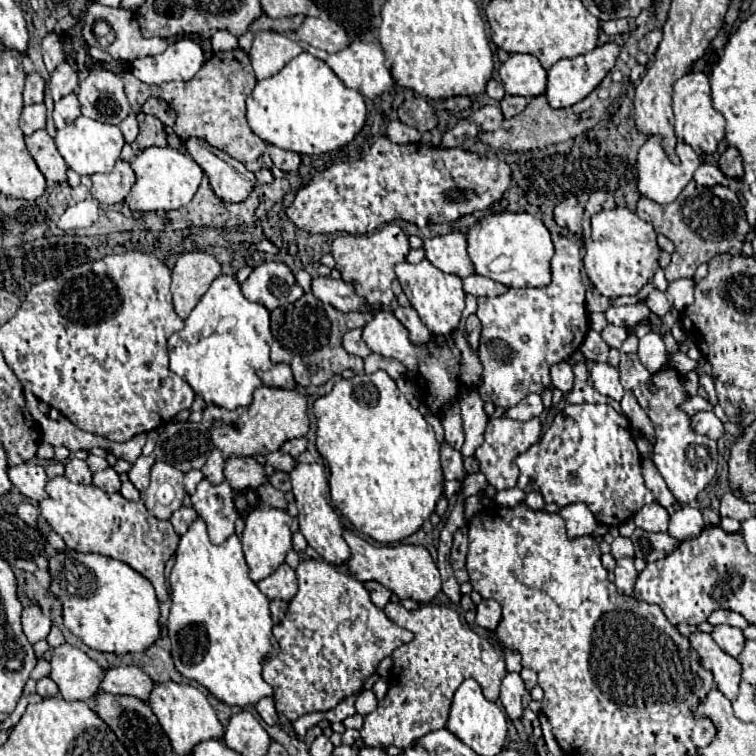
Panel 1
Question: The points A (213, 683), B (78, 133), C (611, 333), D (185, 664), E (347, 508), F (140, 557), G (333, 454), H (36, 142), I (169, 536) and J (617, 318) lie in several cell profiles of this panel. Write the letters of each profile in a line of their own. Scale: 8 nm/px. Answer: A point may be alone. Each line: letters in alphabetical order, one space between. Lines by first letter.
A D
B
C
E G
F I
H
J

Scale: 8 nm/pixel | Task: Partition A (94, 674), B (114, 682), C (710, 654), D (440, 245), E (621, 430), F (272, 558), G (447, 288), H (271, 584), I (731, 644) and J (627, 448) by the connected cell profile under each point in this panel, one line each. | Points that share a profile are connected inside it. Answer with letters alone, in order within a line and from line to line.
A
B
C
D
E J
F
G
H
I

